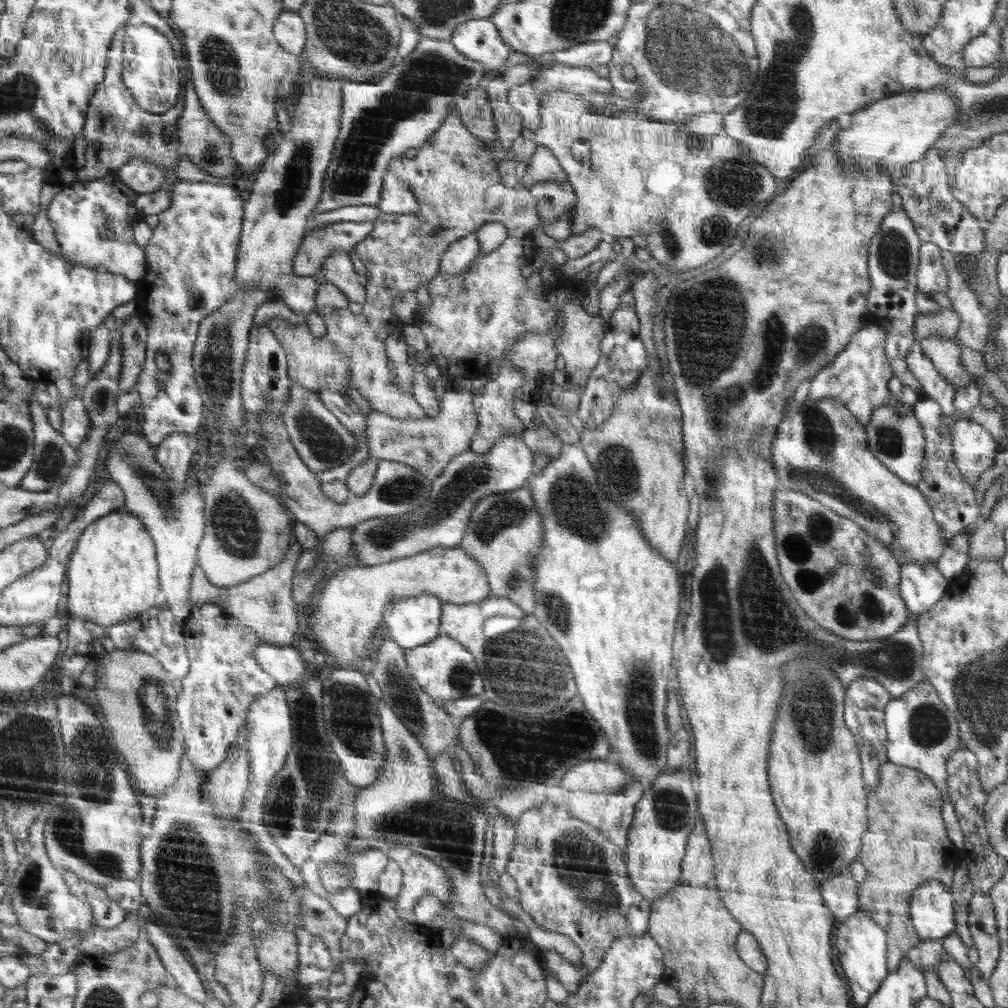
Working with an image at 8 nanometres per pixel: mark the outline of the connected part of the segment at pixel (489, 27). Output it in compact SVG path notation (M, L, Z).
M489 18L473 19L462 23L449 38L462 56L485 66L486 71L497 75L507 69L505 64L511 55L511 48L502 40L497 25Z

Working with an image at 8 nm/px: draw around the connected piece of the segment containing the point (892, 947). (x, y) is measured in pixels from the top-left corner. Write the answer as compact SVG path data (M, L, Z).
M886 761L880 765L879 768L879 781L877 787L872 790L868 790L867 793L867 819L868 826L866 832L861 838L861 851L857 856L858 860L866 867L867 875L866 878L859 883L859 910L864 912L870 919L874 920L885 932L887 940L887 970L888 972L896 972L898 970L898 964L902 962L907 956L907 952L920 941L920 937L914 929L914 924L910 920L910 898L912 898L912 891L915 891L922 883L926 881L941 881L949 884L953 876L954 868L956 864L952 862L956 858L955 844L948 838L945 822L941 813L942 810L942 793L936 788L936 785L928 778L923 772L916 771L914 768L908 768L907 766L900 766L891 762Z

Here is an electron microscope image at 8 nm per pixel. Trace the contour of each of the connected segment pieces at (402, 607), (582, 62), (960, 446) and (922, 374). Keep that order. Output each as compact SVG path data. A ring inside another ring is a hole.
M433 594L399 598L385 608L389 636L404 650L421 647L438 636L440 599Z
M596 40L577 44L576 47L566 48L565 51L550 53L548 58L563 65L596 68L611 59L612 51L608 41Z
M970 418L951 421L948 430L956 466L966 483L975 486L980 475L994 466L999 448L992 434Z
M919 339L912 344L910 352L906 355L905 361L909 368L909 373L922 384L921 397L933 398L941 406L943 418L954 416L954 395L956 388L935 369L932 361L923 355L922 345Z

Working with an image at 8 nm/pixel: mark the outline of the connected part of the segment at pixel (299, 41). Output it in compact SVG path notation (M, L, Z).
M283 11L274 24L274 36L282 48L300 55L305 48L306 31L302 18L296 11Z

